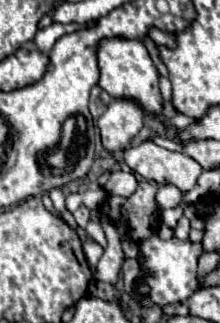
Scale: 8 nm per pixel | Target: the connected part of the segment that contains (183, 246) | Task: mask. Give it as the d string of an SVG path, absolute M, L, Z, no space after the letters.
M157 233L139 243L139 251L143 253L145 261L141 261L141 271L147 271L145 283L151 287L149 297L141 297L135 295L135 299L139 299L141 303L147 305L159 305L165 307L169 303L183 303L185 299L189 299L189 295L193 295L197 291L197 279L195 279L195 271L197 271L197 259L201 255L201 243L191 243L191 241L181 241L177 237L165 241L161 239Z

